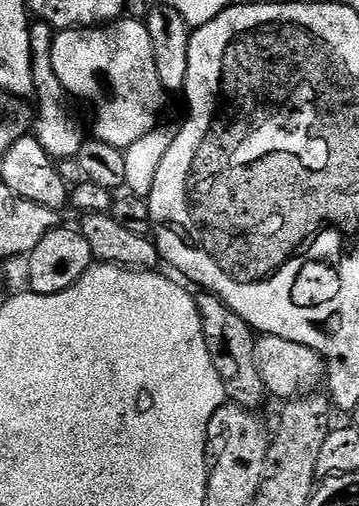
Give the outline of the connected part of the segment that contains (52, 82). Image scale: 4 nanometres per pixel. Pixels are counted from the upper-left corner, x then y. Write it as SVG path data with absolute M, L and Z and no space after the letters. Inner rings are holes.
M36 21L31 27L31 67L33 68L33 110L39 113L39 123L34 123L33 137L45 148L50 158L62 160L62 158L78 159L85 145L83 130L71 119L67 111L69 95L67 89L57 80L57 72L53 72L54 44L56 31L51 29L48 22Z

